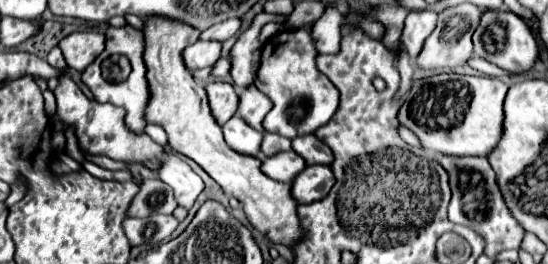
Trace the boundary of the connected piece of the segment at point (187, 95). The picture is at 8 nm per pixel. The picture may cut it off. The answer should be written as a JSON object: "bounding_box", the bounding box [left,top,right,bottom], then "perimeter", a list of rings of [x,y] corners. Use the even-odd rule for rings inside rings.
{"bounding_box":[142,16,302,246],"perimeter":[[[150,16],[144,18],[142,34],[146,44],[144,48],[144,64],[148,68],[146,80],[150,88],[150,100],[144,112],[146,122],[162,126],[168,134],[168,144],[176,152],[192,158],[222,186],[226,194],[238,198],[244,206],[246,218],[256,230],[260,230],[272,242],[292,246],[302,236],[302,232],[298,226],[296,202],[290,196],[290,184],[268,178],[266,174],[262,174],[258,158],[234,154],[234,150],[226,146],[222,130],[214,122],[214,116],[210,114],[206,90],[194,82],[190,70],[182,60],[182,50],[194,44],[200,32],[194,26],[188,26],[180,20]]]}

